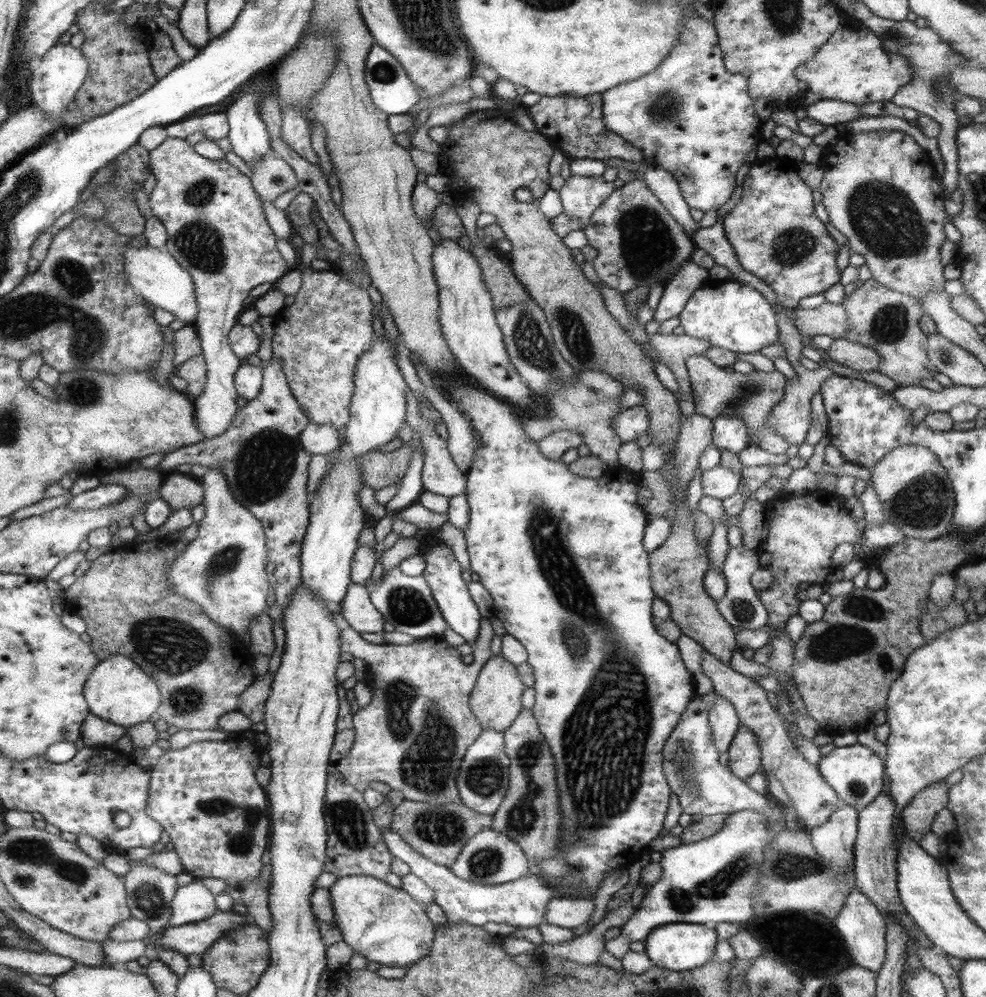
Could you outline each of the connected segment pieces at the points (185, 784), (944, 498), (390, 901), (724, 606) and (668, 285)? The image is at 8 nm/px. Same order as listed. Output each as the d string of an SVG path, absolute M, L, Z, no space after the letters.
M233 735L224 741L201 741L188 744L177 750L167 749L167 751L162 751L157 761L151 764L150 796L147 797L146 813L163 828L169 847L176 852L185 873L196 878L219 878L225 883L259 879L257 875L259 875L262 867L260 858L261 854L267 850L267 828L269 828L265 794L263 794L263 788L259 786L259 782L255 778L255 771L259 769L260 765L259 758L260 750L252 740L245 738L245 736Z
M895 447L870 473L873 490L883 504L883 518L894 524L904 537L932 541L943 536L945 532L951 532L954 516L953 487L942 463L927 447Z
M353 875L337 877L327 893L333 907L333 922L341 930L342 941L353 952L364 956L371 967L408 967L429 952L435 924L427 918L424 907L403 889L373 876Z
M742 546L738 548L729 547L722 568L720 568L726 581L726 592L717 603L717 608L722 614L722 618L730 624L736 636L741 630L759 630L764 628L767 623L765 608L749 581L757 568L759 566L756 551Z
M691 260L679 265L679 269L662 285L662 295L653 311L653 320L660 324L667 318L677 317L689 296L708 279L708 270L695 265Z

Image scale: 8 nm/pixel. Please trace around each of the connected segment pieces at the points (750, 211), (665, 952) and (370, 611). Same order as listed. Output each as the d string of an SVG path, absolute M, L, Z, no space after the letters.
M769 158L749 165L741 185L739 202L725 214L721 221L725 238L733 247L737 262L745 272L759 277L776 294L783 308L797 307L799 298L825 292L839 280L837 270L838 246L813 214L811 188L797 176L797 163L787 158Z
M701 924L659 925L644 938L644 953L657 967L671 971L686 971L703 966L715 950L715 932Z
M351 583L339 606L341 607L340 622L346 623L358 634L382 631L385 620L370 602L370 596L363 585Z

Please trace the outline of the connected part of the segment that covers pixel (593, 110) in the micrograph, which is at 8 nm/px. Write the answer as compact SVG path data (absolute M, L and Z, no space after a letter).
M599 94L581 97L540 96L539 101L533 107L525 108L525 111L531 121L534 121L534 131L543 135L554 149L561 150L567 158L619 158L633 163L643 159L639 149L606 128L601 119L602 101Z

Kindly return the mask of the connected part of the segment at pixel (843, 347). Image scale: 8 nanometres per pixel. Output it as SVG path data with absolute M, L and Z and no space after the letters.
M843 338L833 339L826 351L829 359L855 371L875 371L881 364L881 358L869 347L863 347L857 342L849 342Z

